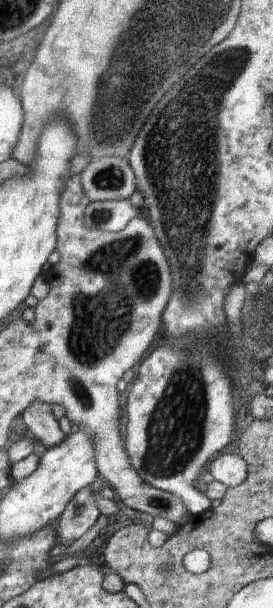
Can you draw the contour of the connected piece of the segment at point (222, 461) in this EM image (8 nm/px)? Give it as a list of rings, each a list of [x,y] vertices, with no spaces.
[[[220,454],[207,465],[207,471],[214,480],[223,483],[226,487],[240,485],[248,475],[248,465],[245,459],[237,454]]]

